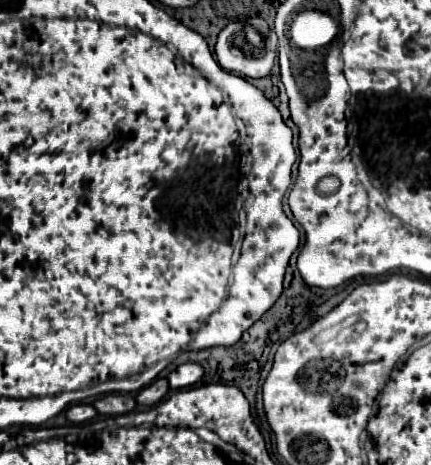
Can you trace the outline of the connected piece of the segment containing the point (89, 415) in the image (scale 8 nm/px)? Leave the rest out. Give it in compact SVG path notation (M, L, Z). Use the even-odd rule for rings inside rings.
M75 404L75 406L71 406L71 408L65 410L65 418L67 418L67 422L71 422L71 424L89 422L89 420L93 420L95 416L97 416L97 412L95 412L95 408L93 408L91 404Z

